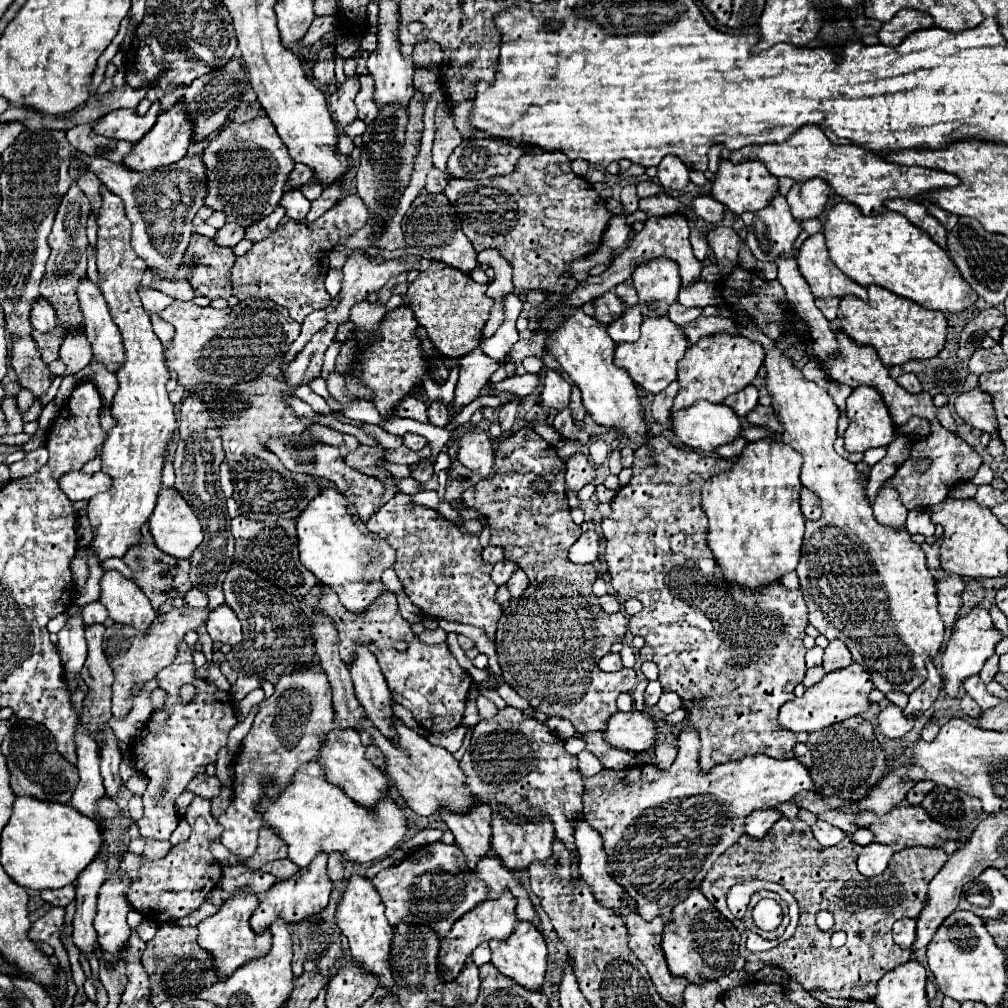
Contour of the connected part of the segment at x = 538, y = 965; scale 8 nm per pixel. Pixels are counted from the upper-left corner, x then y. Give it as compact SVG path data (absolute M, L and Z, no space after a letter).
M520 921L508 941L490 941L490 949L492 949L492 965L502 975L510 977L512 981L516 981L516 985L528 991L540 991L540 987L544 985L544 975L546 975L548 949L546 949L542 933L532 923Z

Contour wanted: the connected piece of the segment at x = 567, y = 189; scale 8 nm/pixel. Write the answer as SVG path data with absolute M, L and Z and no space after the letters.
M540 147L528 149L528 151L518 159L514 171L508 173L508 175L504 175L504 177L492 177L492 179L480 179L480 181L448 179L448 185L446 185L444 193L448 193L448 201L452 201L452 205L456 205L456 213L460 213L460 221L462 221L462 231L464 231L464 235L470 239L474 251L480 253L480 251L484 251L484 249L496 249L496 251L512 265L512 269L514 269L512 281L514 281L514 287L516 287L518 291L540 289L540 291L546 291L546 293L550 293L550 295L560 295L560 297L572 293L572 289L574 289L574 285L576 285L578 281L568 275L568 265L570 265L572 261L576 261L576 259L580 259L580 257L586 257L588 253L592 253L592 251L598 249L600 239L602 239L602 233L606 231L608 221L610 221L610 213L608 213L606 207L604 207L604 199L596 193L596 189L594 189L586 179L578 177L578 175L572 171L570 159L568 159L564 153L560 153L560 151L548 153L548 151L540 149Z

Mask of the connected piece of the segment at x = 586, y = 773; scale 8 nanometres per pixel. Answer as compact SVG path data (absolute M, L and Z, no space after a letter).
M582 751L580 755L578 755L578 761L580 761L580 765L578 765L578 771L580 771L580 775L582 777L590 777L590 775L596 775L596 773L600 773L602 769L604 769L604 765L590 753L590 751Z

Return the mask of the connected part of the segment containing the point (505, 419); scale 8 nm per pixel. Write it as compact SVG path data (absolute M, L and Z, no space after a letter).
M512 397L508 401L504 401L500 407L498 407L498 417L500 417L500 425L502 425L502 431L510 431L514 419L516 419L516 411L518 411L518 405L520 405L520 397Z

